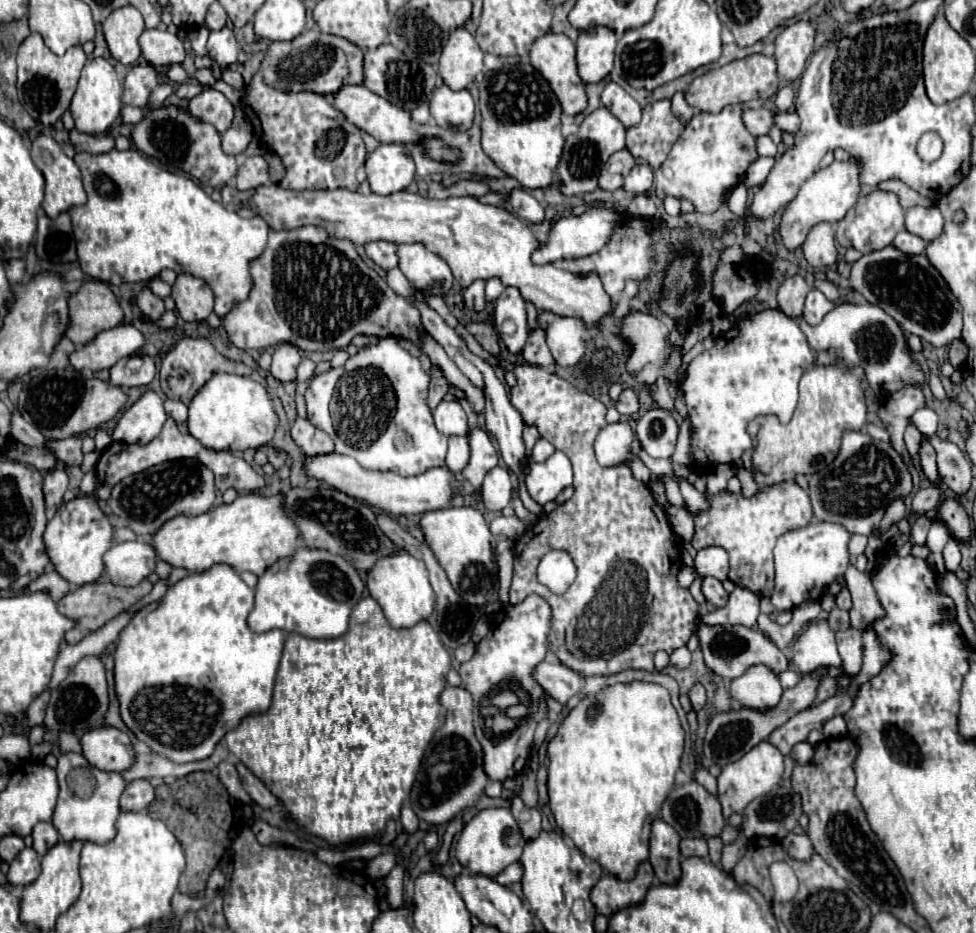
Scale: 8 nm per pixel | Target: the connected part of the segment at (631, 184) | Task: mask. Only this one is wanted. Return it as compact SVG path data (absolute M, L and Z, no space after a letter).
M637 164L627 174L623 188L631 194L645 194L653 186L653 170L647 164Z

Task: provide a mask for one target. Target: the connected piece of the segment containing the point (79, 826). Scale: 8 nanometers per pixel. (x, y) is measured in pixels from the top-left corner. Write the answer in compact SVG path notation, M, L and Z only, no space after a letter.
M61 754L57 764L59 778L59 802L53 816L53 826L57 828L63 842L93 842L107 844L115 836L115 820L121 812L119 798L125 790L125 780L117 772L105 772L91 766L83 754Z

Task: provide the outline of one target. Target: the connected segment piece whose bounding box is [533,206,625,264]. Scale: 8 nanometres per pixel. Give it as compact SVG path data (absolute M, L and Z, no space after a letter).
M593 206L587 212L583 212L581 216L569 216L569 218L561 218L559 222L555 222L555 226L551 228L549 240L545 244L541 244L541 248L533 254L535 264L547 264L547 262L555 262L555 260L577 260L583 256L591 256L597 254L607 240L611 238L617 222L623 220L625 214L617 212L611 206Z

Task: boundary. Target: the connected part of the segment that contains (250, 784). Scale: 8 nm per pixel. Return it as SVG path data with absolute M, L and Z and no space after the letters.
M237 762L235 768L237 768L239 776L241 776L243 788L247 790L247 794L251 796L251 800L253 800L255 804L259 804L259 806L263 806L263 808L271 808L271 806L279 804L277 798L275 798L275 796L265 788L265 784L263 784L263 782L261 782L261 780L251 772L251 770L247 770L241 762Z

